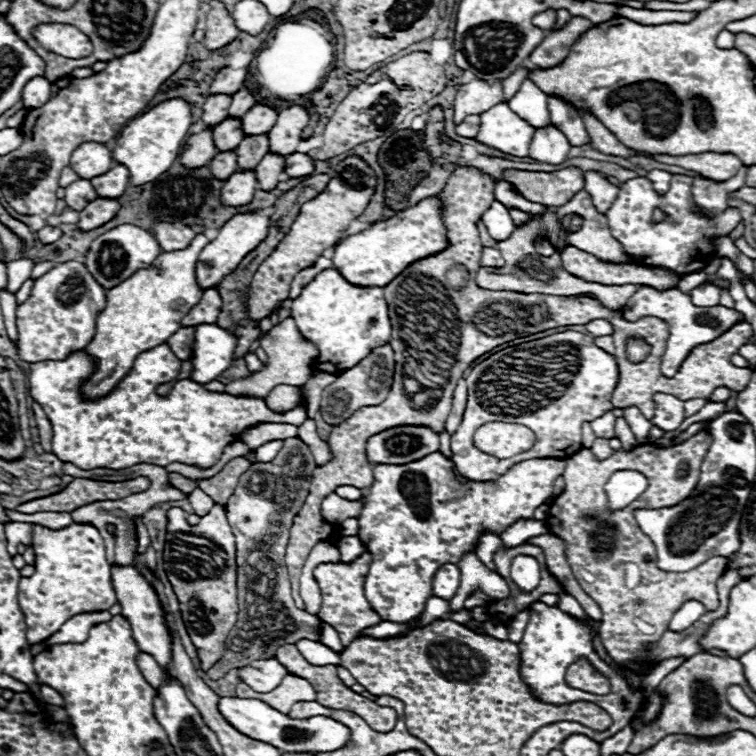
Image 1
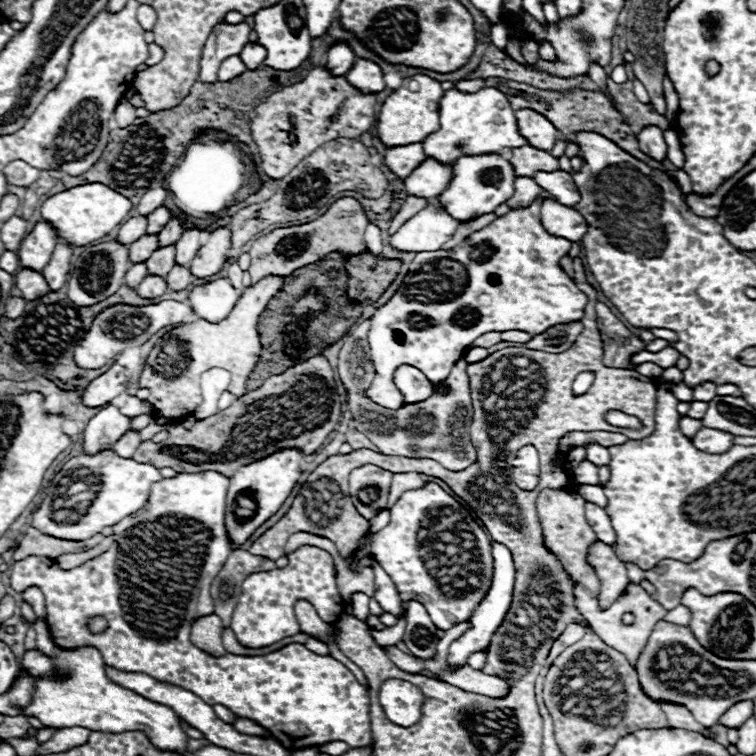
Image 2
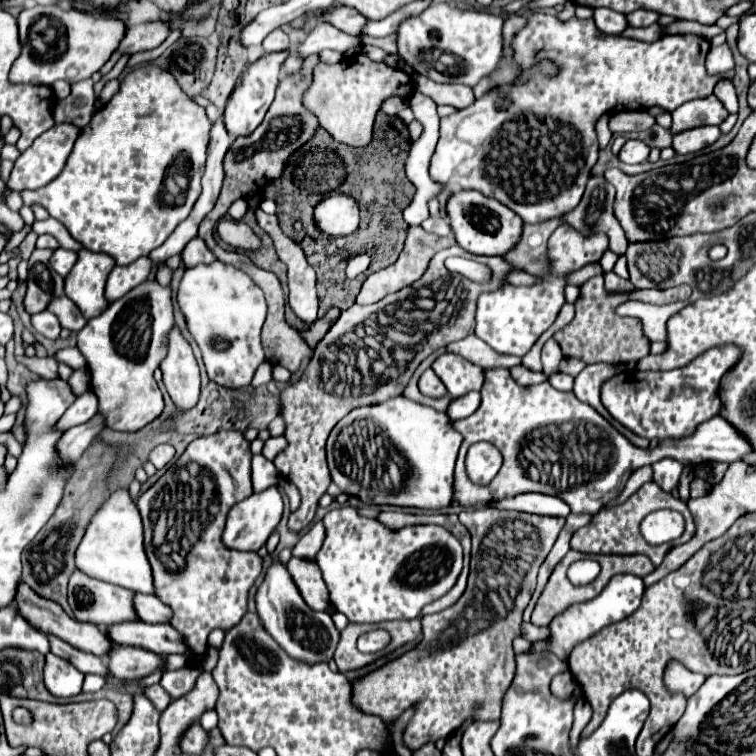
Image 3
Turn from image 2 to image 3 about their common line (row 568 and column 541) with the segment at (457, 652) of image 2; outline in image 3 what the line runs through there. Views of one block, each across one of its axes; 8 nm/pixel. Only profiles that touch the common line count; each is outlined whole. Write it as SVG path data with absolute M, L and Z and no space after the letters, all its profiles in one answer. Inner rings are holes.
M526 492L520 496L504 498L504 500L494 500L490 502L492 508L498 510L518 510L518 512L530 512L530 514L548 514L548 516L568 516L570 508L564 500L558 500L558 496L548 496L548 494L536 494L536 492Z

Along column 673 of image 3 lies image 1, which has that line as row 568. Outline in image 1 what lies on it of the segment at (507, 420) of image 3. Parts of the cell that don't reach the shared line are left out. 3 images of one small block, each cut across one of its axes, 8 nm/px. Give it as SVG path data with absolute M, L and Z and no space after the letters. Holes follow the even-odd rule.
M444 564L432 582L432 594L444 600L450 600L460 586L460 570L456 564Z

